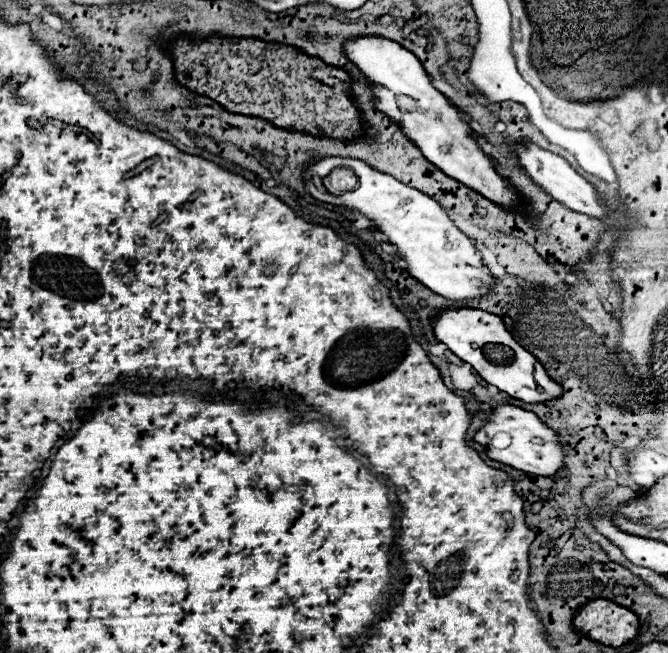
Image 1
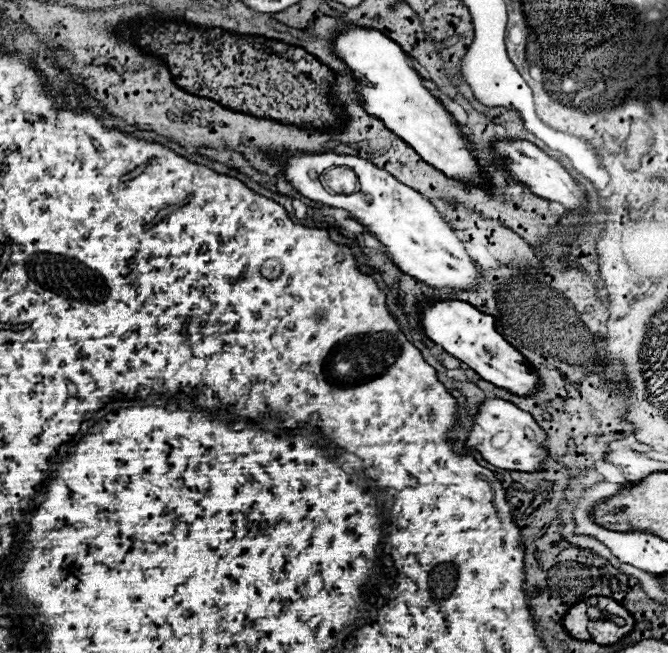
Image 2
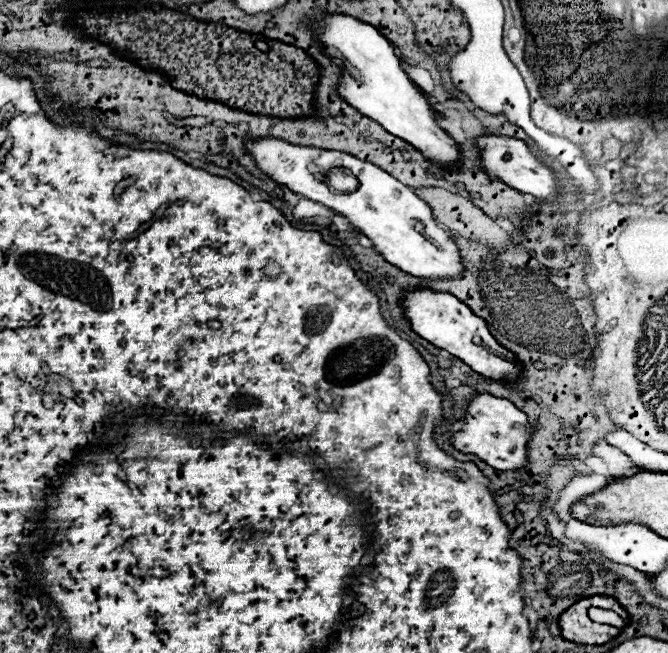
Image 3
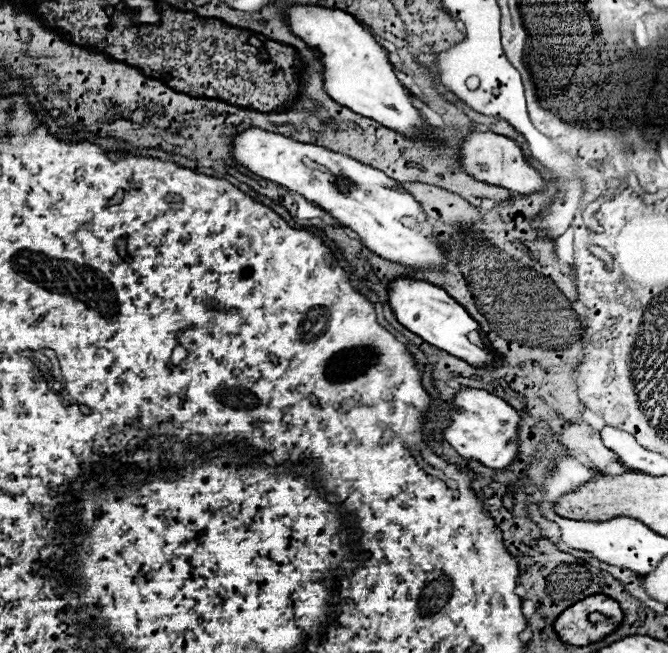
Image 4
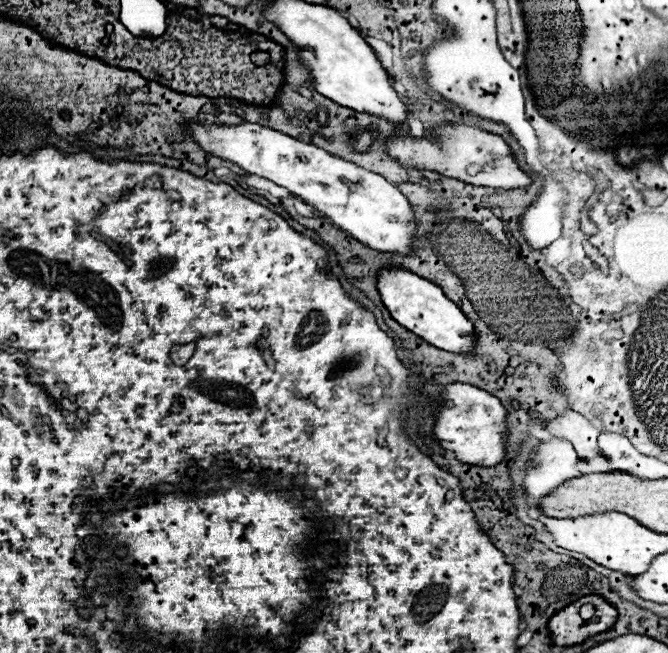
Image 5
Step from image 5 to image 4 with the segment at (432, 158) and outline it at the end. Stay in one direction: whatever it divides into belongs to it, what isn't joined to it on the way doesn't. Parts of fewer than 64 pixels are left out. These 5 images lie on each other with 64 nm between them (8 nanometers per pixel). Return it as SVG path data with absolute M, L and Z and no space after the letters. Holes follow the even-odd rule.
M472 132L464 138L462 144L462 164L470 176L476 180L494 184L494 186L504 186L514 194L534 194L542 192L548 188L548 180L536 170L522 154L522 148L500 134L494 132Z

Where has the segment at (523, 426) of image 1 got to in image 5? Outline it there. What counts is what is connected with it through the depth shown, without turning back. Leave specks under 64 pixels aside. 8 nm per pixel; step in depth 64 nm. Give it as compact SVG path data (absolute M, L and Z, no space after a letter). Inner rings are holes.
M454 382L444 388L444 404L448 408L440 410L438 424L434 428L434 436L440 440L440 444L446 450L454 450L456 458L464 464L498 466L506 456L508 436L508 410L502 406L502 402L476 386Z

